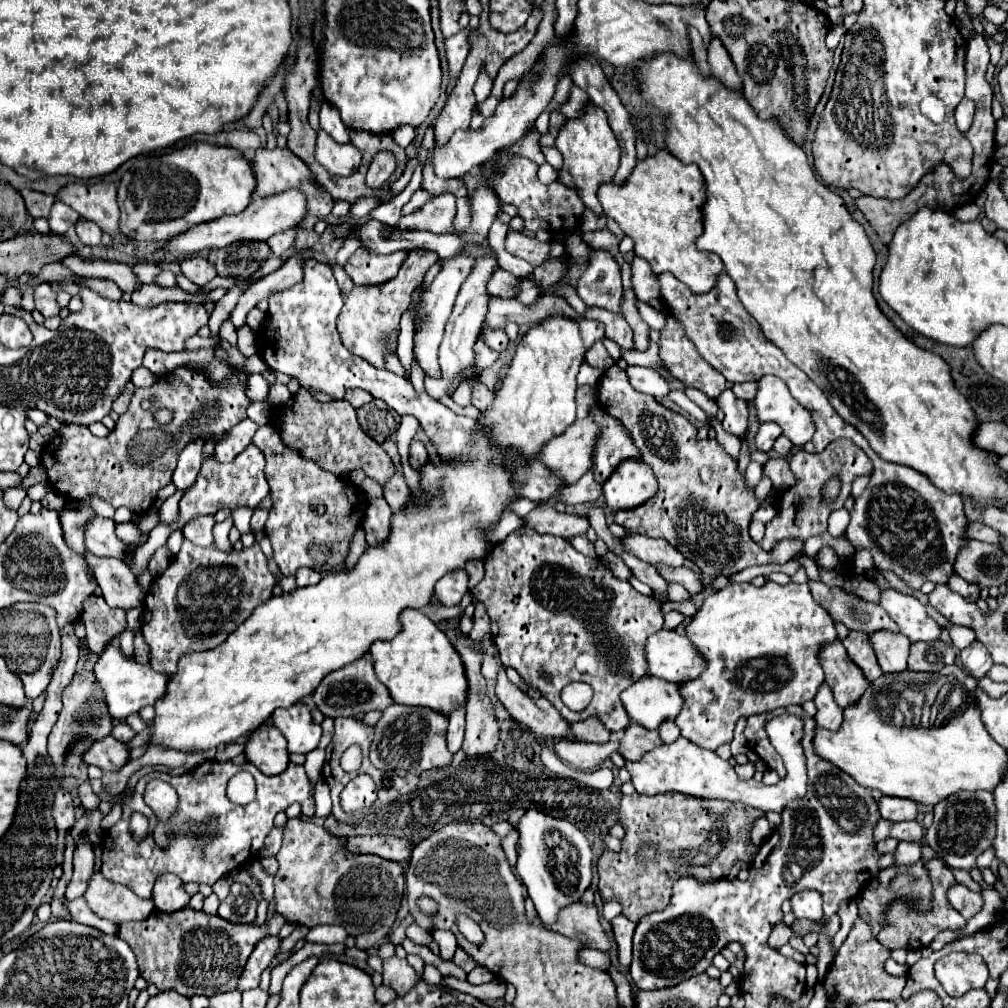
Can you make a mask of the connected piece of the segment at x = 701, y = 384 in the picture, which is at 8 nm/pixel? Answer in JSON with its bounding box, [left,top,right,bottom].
[660,318,726,400]

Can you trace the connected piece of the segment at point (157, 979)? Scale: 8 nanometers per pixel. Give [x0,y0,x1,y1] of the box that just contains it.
[116,906,284,996]

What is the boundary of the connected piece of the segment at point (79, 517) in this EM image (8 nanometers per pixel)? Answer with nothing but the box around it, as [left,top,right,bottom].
[60,510,94,554]

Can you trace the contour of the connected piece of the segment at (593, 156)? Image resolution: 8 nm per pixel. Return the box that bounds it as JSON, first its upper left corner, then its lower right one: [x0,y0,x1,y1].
[556,104,620,214]

